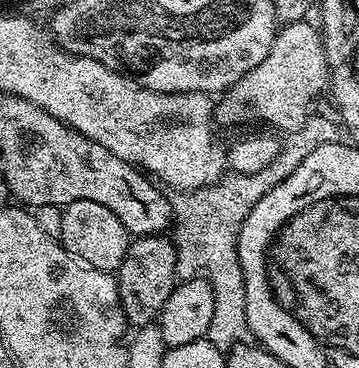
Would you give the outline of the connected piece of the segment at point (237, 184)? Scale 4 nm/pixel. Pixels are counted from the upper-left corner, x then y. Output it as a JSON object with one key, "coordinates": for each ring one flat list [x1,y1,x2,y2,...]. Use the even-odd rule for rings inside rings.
{"coordinates":[[309,115,308,121,283,141,278,155,262,170,225,174,215,184,196,188,193,192,176,192,171,197,174,228,180,231,178,264,183,271,184,268,188,271,185,273,207,280,214,290,214,314,210,318,206,338,221,350,233,348,236,344,250,344,254,340,246,322,246,290,242,266,238,262,238,234,242,230,242,222,246,222,250,210,254,210,258,201,270,194,278,182,298,170,306,154,318,146,341,143,341,125,335,119,327,120,316,115]]}

